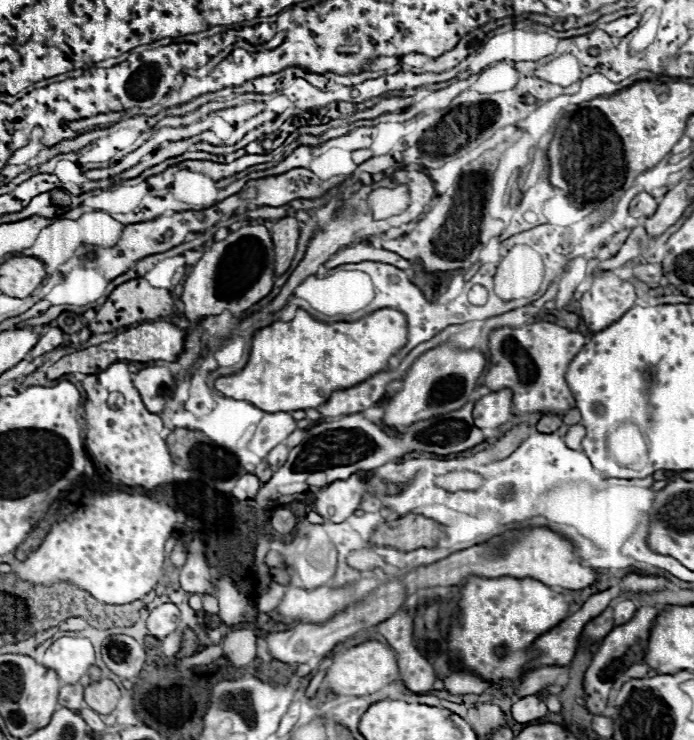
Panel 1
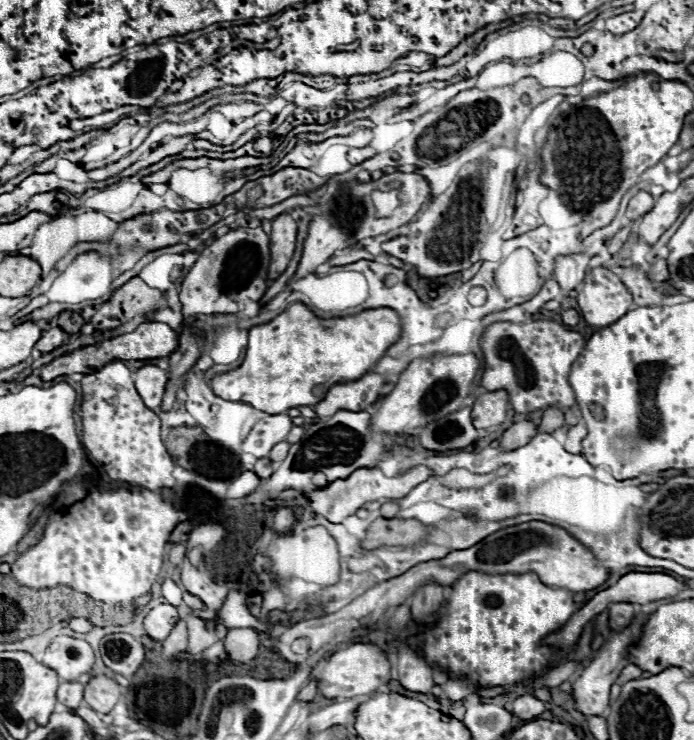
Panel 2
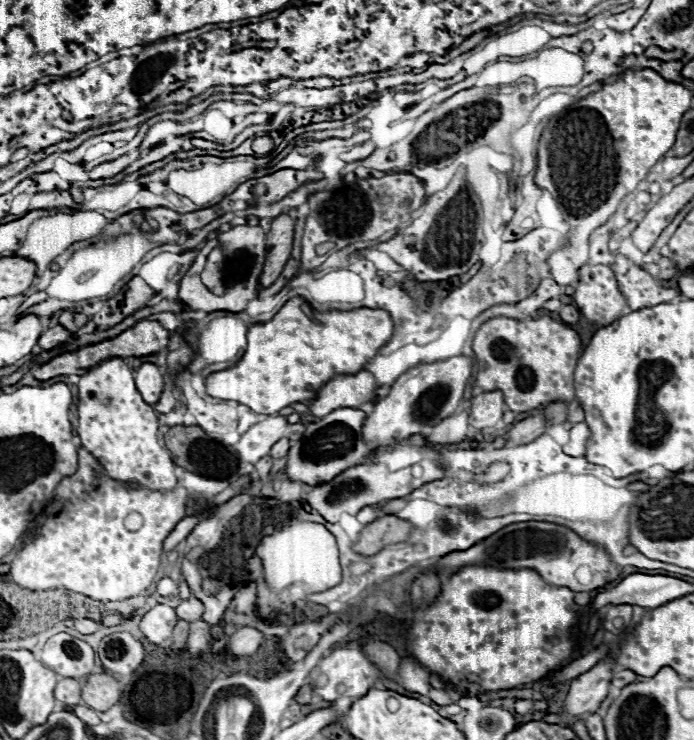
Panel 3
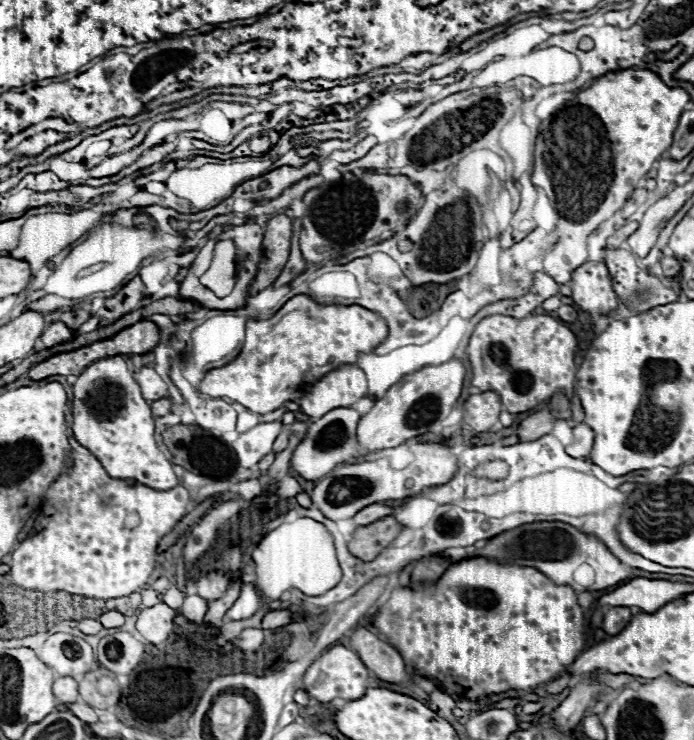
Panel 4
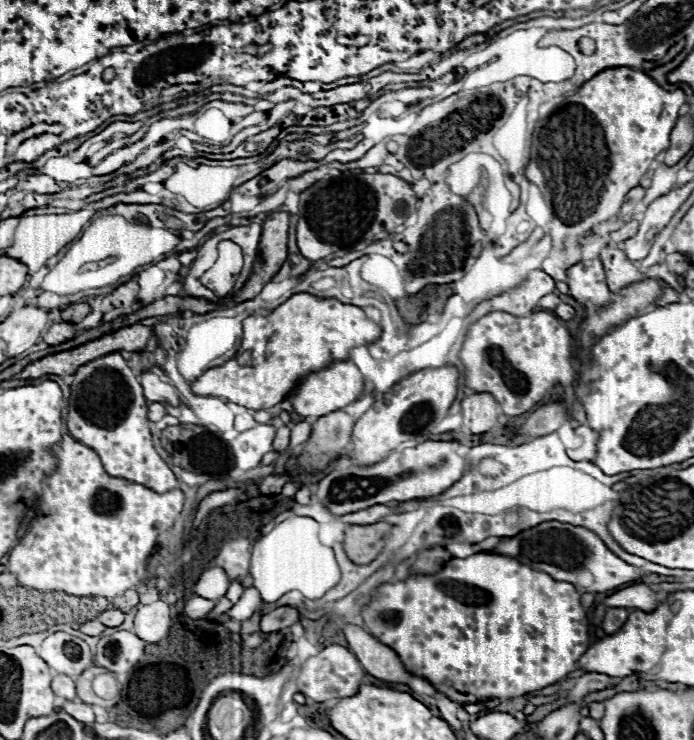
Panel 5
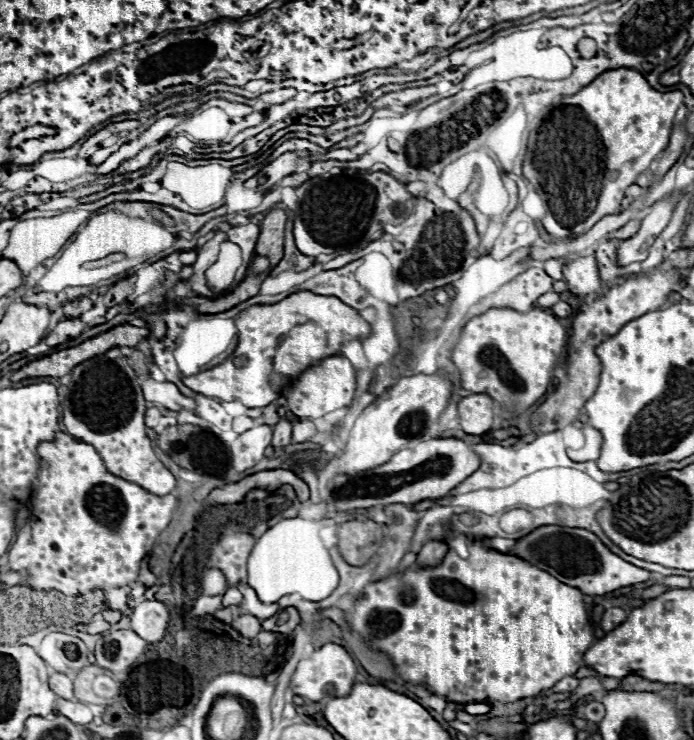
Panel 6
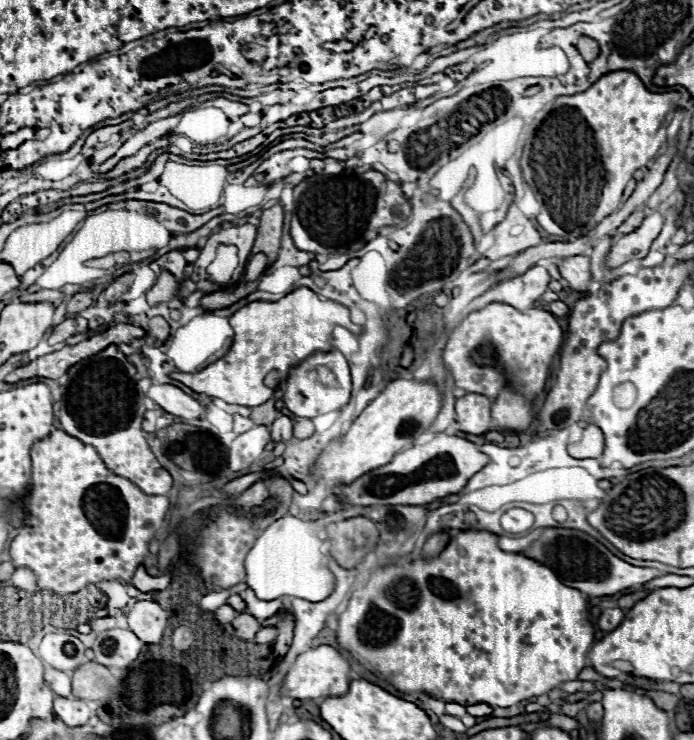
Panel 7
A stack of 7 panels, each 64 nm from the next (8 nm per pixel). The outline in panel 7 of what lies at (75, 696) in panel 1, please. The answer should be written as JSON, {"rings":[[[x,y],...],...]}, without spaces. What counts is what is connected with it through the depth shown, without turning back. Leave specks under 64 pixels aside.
{"rings":[[[46,666],[46,670],[44,670],[44,680],[46,680],[46,684],[48,684],[58,696],[64,696],[64,698],[70,698],[70,696],[72,696],[72,692],[70,692],[70,676],[66,676],[64,672]]]}

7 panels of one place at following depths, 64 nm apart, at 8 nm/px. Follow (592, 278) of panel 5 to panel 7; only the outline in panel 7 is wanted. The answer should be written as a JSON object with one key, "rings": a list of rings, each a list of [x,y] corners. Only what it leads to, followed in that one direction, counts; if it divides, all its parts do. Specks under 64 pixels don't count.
{"rings":[[[570,256],[558,260],[558,270],[564,280],[570,282],[570,288],[584,292],[588,290],[588,284],[592,280],[590,276],[590,258],[588,256]]]}

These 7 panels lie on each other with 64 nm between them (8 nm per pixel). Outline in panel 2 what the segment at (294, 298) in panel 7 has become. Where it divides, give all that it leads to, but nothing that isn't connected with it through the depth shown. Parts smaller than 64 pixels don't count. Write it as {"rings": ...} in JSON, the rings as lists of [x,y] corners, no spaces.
{"rings":[[[294,302],[268,324],[250,328],[244,362],[236,370],[216,374],[210,380],[210,388],[216,396],[220,396],[224,400],[244,402],[244,404],[250,404],[256,410],[268,412],[268,414],[282,414],[282,412],[286,412],[290,408],[298,408],[298,406],[314,406],[324,398],[324,394],[328,392],[330,386],[338,384],[338,382],[358,380],[362,374],[366,374],[398,338],[400,338],[400,318],[390,308],[364,310],[360,314],[346,316],[346,318],[342,318],[342,316],[318,318],[302,302]]]}

